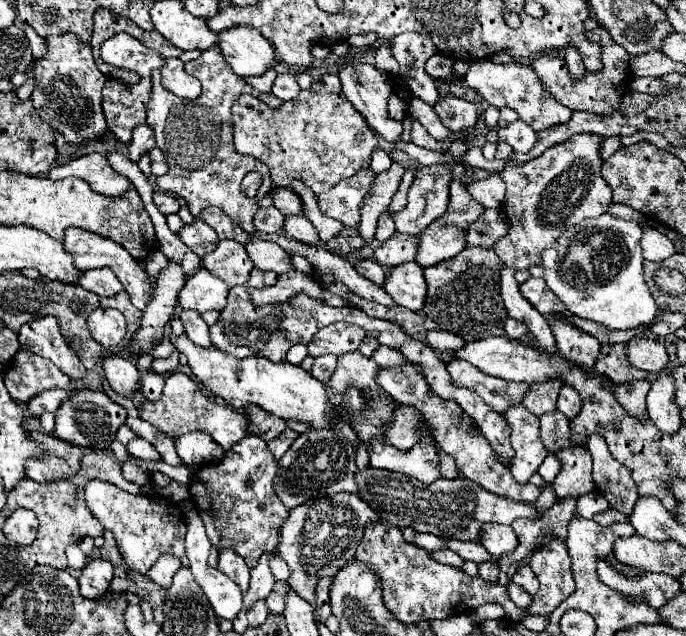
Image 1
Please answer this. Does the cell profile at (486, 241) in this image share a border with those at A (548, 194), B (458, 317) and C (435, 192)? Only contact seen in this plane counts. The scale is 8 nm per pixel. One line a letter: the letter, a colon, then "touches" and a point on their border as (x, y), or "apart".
A: touches (506, 228)
B: touches (479, 247)
C: apart

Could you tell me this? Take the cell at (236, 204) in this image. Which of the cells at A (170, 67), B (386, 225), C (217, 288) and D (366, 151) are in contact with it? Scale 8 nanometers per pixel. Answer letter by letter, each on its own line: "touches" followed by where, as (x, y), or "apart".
A: touches (178, 95)
B: apart
C: apart
D: touches (233, 140)

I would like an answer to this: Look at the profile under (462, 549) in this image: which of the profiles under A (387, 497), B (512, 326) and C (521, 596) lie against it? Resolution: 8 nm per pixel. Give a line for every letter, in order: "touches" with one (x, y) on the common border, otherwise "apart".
A: touches (464, 541)
B: apart
C: apart

